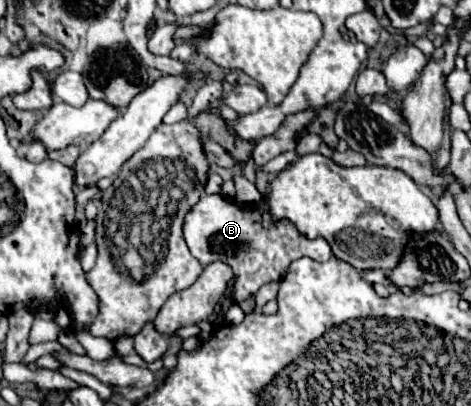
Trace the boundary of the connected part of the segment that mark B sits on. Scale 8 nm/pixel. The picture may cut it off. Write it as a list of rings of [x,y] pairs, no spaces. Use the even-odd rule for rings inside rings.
[[[204,195],[188,211],[182,233],[188,249],[202,265],[224,261],[234,269],[234,301],[242,301],[248,295],[254,295],[262,285],[270,281],[280,281],[286,275],[288,265],[300,257],[312,257],[320,263],[330,259],[330,247],[322,237],[310,241],[302,237],[290,221],[272,221],[266,199],[254,211],[244,211],[224,195]]]

